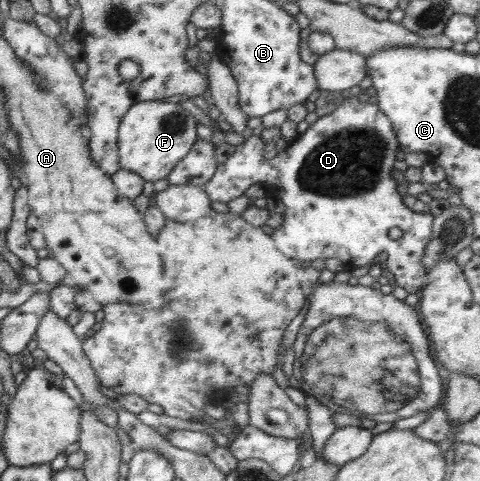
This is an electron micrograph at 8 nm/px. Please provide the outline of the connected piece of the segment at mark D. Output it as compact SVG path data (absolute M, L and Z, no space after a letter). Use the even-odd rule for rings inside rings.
M350 95L339 102L334 112L318 117L305 132L288 144L285 151L277 153L273 158L262 157L265 144L261 136L250 134L244 143L235 146L234 154L221 163L212 178L202 186L211 202L218 200L228 204L243 196L250 185L257 182L264 185L270 183L270 186L274 186L277 198L286 207L282 225L274 229L271 235L276 248L284 256L302 262L316 258L338 258L347 270L373 266L376 271L394 274L397 285L410 294L423 288L427 283L427 271L421 260L425 246L430 242L431 226L436 216L431 212L414 212L405 205L398 193L392 169L400 146L390 119L377 104L360 102L357 97ZM391 228L402 230L398 240L392 240L388 235Z

